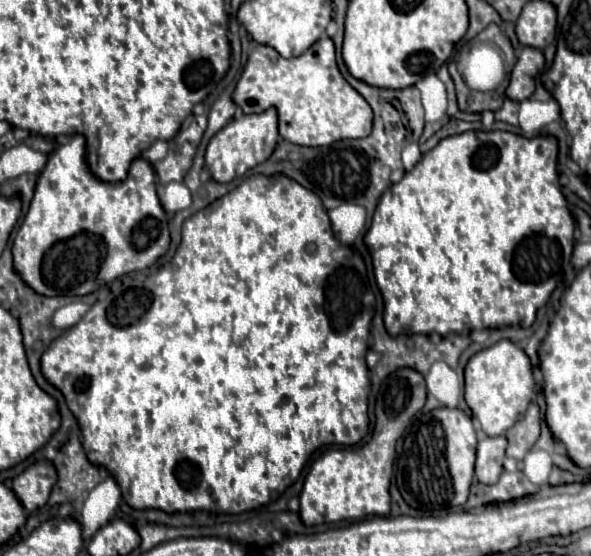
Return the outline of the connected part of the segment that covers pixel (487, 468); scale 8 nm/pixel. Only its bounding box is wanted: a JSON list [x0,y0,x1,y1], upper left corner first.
[475,436,507,484]

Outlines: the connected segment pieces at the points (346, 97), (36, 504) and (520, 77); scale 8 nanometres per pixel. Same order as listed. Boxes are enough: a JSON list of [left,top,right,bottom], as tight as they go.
[[233,36,373,146],[13,460,57,510],[507,46,545,100]]

